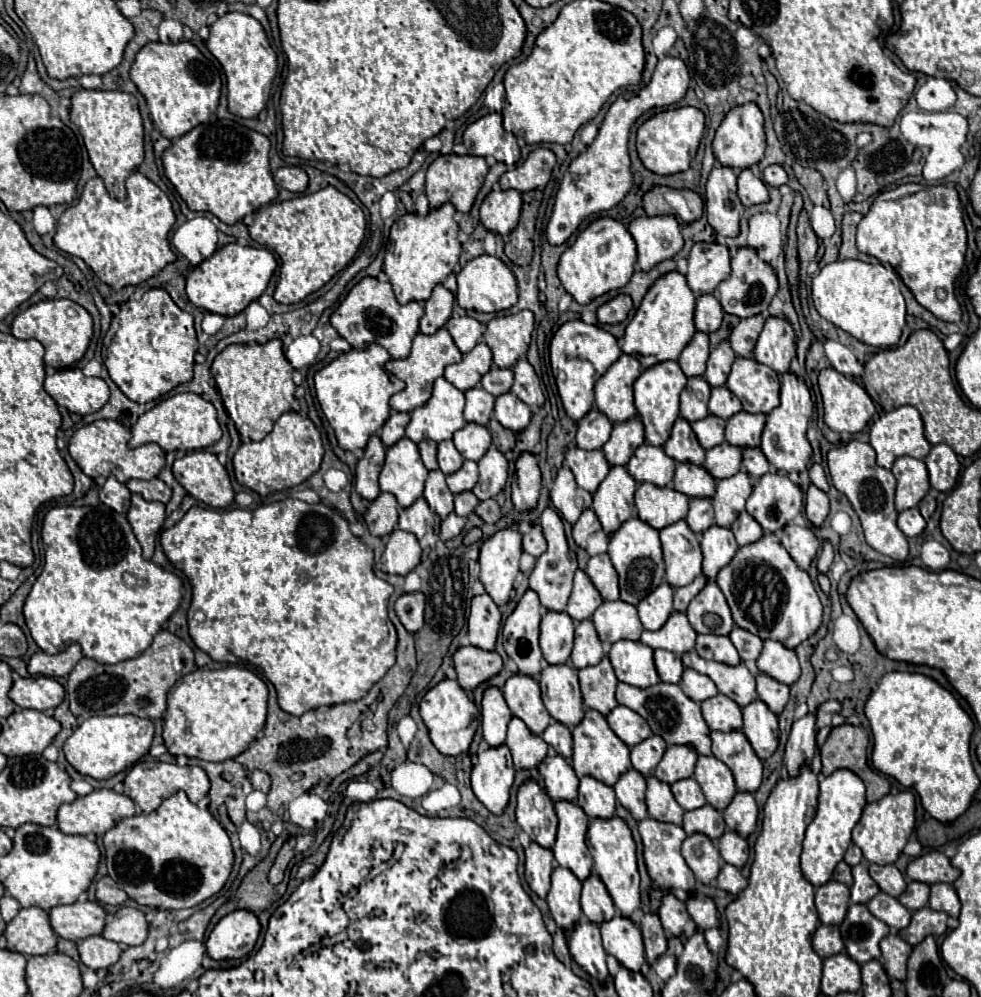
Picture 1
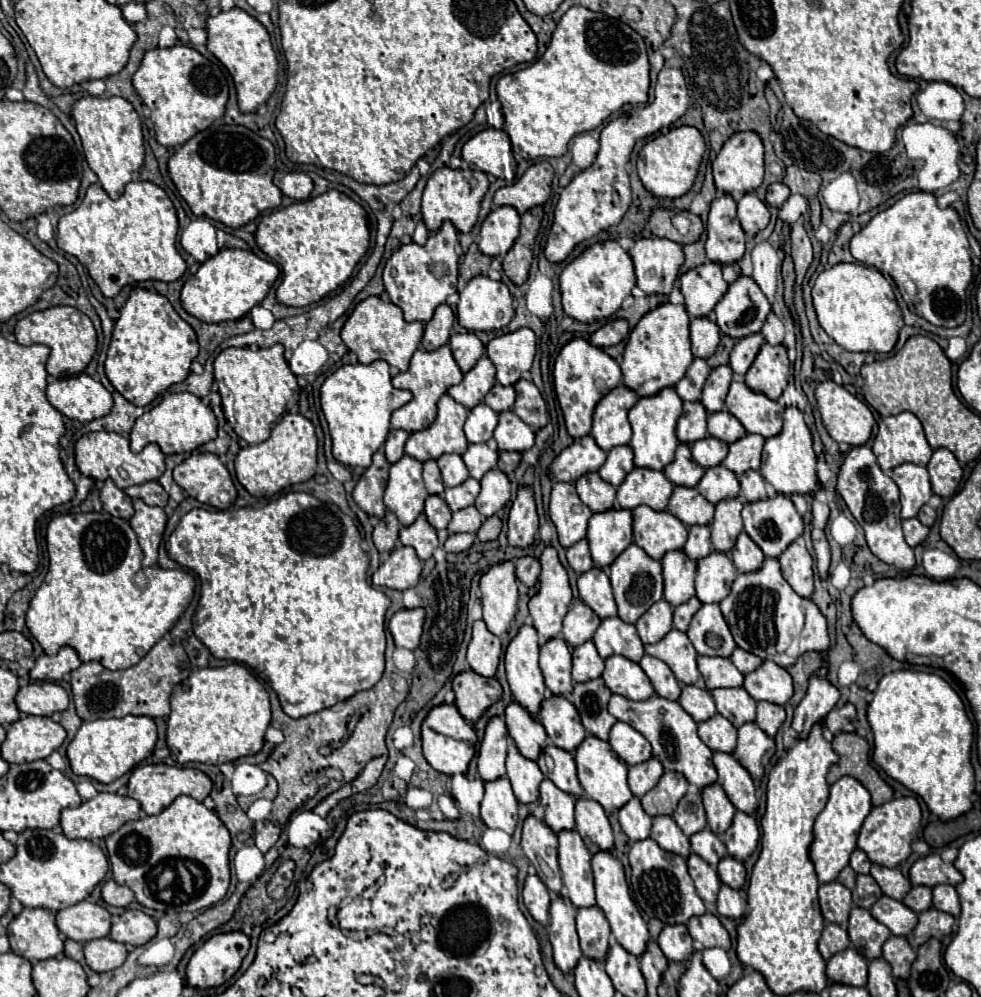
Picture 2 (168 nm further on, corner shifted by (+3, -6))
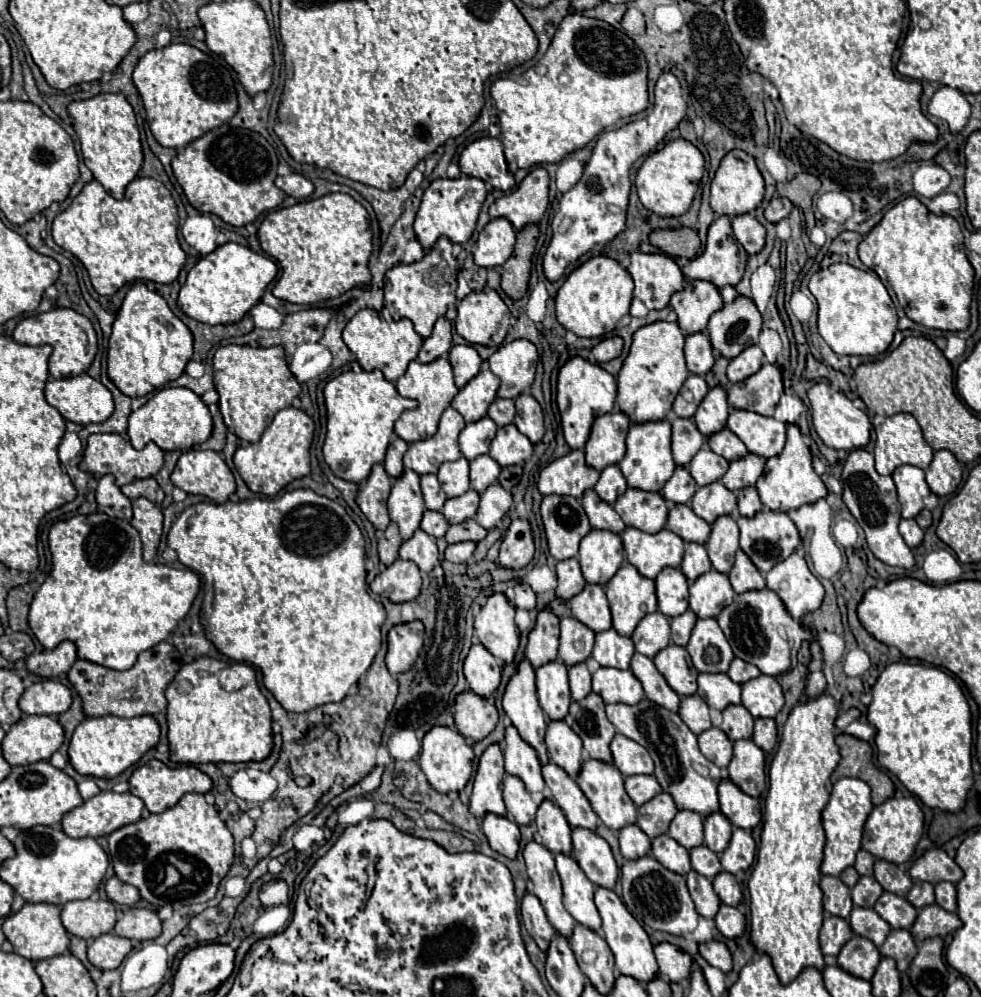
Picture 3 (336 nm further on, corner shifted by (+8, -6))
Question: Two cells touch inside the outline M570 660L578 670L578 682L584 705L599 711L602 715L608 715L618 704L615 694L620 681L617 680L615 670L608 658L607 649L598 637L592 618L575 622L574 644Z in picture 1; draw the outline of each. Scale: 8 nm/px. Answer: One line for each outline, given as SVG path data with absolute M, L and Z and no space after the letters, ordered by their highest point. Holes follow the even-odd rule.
M592 618L575 622L574 644L570 660L577 670L597 665L604 659L607 649L598 637Z
M607 653L597 665L579 669L578 682L586 707L608 715L618 704L615 694L620 681L617 680Z

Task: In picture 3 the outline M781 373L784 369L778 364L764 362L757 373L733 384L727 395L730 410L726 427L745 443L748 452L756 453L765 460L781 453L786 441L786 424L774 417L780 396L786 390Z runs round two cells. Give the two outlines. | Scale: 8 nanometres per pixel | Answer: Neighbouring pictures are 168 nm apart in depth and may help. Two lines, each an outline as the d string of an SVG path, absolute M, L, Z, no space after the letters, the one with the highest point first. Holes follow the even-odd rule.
M764 362L757 373L732 385L727 395L730 408L774 416L780 396L786 390L781 373L784 373L784 369L778 364Z
M730 408L726 427L733 431L748 452L768 459L781 453L786 441L786 424L774 416Z

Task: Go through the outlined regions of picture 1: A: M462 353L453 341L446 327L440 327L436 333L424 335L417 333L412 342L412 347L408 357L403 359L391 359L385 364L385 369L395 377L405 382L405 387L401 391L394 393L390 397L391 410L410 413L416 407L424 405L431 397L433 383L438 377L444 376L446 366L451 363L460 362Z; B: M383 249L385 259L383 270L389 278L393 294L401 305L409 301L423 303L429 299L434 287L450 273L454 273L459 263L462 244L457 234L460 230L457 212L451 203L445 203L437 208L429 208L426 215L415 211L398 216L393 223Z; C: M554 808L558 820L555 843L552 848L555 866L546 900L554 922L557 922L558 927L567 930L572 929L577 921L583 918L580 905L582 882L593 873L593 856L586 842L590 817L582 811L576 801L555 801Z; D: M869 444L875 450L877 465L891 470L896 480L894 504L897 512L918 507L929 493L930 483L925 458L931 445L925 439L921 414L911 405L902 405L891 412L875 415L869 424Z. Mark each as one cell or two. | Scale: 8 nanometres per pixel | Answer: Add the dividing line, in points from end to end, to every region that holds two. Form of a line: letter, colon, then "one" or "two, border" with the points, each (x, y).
A: one
B: one
C: two, border (555, 865), (557, 864), (569, 869), (581, 882)
D: two, border (923, 460), (913, 456), (902, 455), (892, 463), (891, 469)

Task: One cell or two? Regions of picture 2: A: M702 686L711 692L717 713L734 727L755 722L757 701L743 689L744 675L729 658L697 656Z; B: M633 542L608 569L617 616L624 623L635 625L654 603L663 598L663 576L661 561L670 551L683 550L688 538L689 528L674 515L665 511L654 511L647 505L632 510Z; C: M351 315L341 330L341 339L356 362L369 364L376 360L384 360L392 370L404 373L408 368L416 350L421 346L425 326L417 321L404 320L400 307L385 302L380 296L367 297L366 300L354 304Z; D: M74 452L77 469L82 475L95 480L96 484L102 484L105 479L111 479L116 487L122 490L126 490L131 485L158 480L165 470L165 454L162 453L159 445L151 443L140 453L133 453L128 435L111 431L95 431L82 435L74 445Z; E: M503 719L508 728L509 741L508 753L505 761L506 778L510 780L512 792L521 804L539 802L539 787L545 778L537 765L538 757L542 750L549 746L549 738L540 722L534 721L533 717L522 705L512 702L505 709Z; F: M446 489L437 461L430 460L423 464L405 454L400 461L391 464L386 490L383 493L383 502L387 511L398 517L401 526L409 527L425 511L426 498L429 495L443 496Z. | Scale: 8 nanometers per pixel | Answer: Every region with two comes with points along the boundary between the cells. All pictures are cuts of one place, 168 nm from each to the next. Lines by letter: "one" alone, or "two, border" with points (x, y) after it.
A: two, border (742, 688), (718, 687), (711, 692)
B: two, border (633, 541), (649, 556), (660, 562)
C: one
D: one
E: two, border (509, 738), (523, 756), (536, 762)
F: two, border (423, 464), (422, 479), (425, 489), (429, 494)

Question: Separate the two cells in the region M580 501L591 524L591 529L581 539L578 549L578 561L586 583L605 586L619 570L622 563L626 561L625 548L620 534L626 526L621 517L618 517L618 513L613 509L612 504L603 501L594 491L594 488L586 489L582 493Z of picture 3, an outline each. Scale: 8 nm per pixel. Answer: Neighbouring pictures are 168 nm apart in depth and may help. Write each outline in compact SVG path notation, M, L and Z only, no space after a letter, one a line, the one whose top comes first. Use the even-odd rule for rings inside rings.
M594 488L586 489L580 498L581 506L593 529L608 529L614 533L622 533L626 528L624 521L618 517L612 504L603 501Z
M591 528L579 544L578 561L586 583L605 586L626 561L621 534Z

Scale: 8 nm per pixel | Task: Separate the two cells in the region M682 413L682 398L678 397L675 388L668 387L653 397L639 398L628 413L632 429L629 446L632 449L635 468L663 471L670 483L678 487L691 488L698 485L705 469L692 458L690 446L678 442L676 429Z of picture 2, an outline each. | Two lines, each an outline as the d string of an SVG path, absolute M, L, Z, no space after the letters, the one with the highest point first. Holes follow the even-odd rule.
M668 387L653 395L653 397L639 398L628 413L632 429L632 438L629 443L632 449L635 468L663 471L675 459L678 439L676 435L677 423L683 413L682 398L678 397L675 388Z
M678 444L674 461L664 468L666 479L678 487L696 487L704 473L705 469L692 458L690 446L685 444Z

